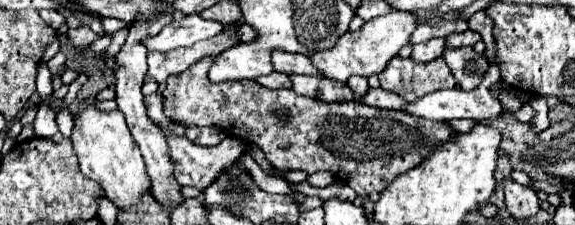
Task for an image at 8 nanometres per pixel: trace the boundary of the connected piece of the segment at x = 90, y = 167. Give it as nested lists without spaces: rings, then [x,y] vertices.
[[[83,104],[75,112],[75,126],[73,126],[71,142],[79,158],[81,172],[87,178],[101,184],[105,190],[105,196],[117,208],[139,204],[143,192],[149,190],[149,176],[145,172],[145,162],[141,158],[139,146],[135,146],[135,140],[131,132],[127,130],[121,110],[101,112],[95,108],[95,104]]]

